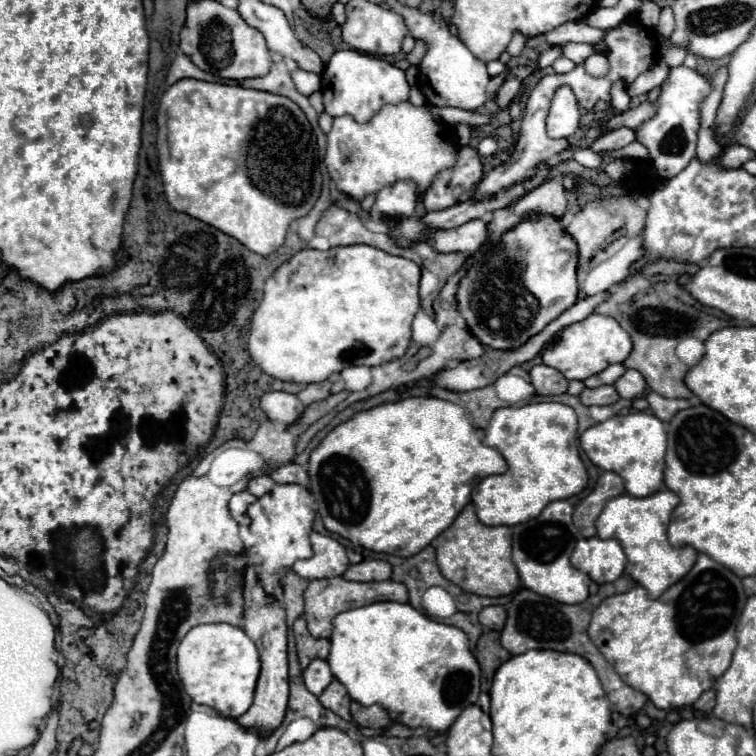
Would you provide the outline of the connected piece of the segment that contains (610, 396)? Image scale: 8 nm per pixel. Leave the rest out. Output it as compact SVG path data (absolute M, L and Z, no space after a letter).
M603 386L603 388L593 388L593 390L585 388L579 398L585 406L609 406L619 400L619 394L615 392L613 386Z

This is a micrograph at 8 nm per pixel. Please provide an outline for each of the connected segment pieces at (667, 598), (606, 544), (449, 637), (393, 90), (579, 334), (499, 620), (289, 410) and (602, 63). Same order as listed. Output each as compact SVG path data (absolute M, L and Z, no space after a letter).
M699 554L699 556L697 556L697 562L695 562L693 568L687 572L687 576L683 576L677 584L673 584L669 590L665 590L657 600L649 598L649 596L647 596L647 590L645 590L643 586L639 586L639 584L637 584L633 590L629 590L629 592L615 594L615 596L609 596L607 600L603 600L603 602L597 606L597 610L593 612L593 618L591 618L591 624L589 624L589 630L587 630L587 632L589 632L589 636L591 636L591 642L601 650L601 654L603 654L605 660L615 668L615 672L617 672L617 668L619 668L619 676L621 676L621 680L623 680L625 684L631 684L631 688L635 688L635 690L647 694L647 696L651 698L651 702L653 702L657 708L683 708L683 706L695 704L697 698L699 698L705 690L709 690L709 688L715 684L715 680L729 668L731 656L733 656L733 652L735 652L735 648L737 648L735 626L737 626L737 620L739 620L741 612L743 612L745 600L747 600L747 596L745 596L745 592L743 592L741 580L739 580L729 568L725 568L725 566L719 564L719 562L715 562L715 560L709 558L707 554Z
M581 538L571 556L571 564L581 572L589 574L597 584L617 580L625 568L625 552L617 540Z
M373 602L361 608L341 612L333 618L329 666L333 676L347 688L349 696L361 706L379 704L391 718L411 728L447 730L467 704L475 704L479 696L479 664L469 650L469 640L463 630L435 622L411 604L403 602Z
M337 50L321 74L325 112L329 116L349 114L359 124L369 122L375 116L375 112L379 112L387 104L407 102L409 90L411 86L401 68L359 50Z
M591 314L581 322L575 322L567 328L563 328L555 340L543 350L541 358L543 364L559 370L567 380L585 380L593 374L603 372L609 364L623 362L631 352L631 338L623 328L611 320L609 316Z
M487 606L487 608L483 608L481 614L479 614L479 622L481 622L481 626L485 626L489 630L503 630L505 608L503 606Z
M265 392L259 400L259 406L269 416L269 420L279 422L283 426L293 424L305 410L299 398L289 392Z
M593 54L585 60L585 68L591 76L603 76L603 74L607 74L609 64L607 64L607 58L603 54Z

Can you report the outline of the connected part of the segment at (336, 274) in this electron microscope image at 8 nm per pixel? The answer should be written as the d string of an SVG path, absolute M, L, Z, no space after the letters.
M365 244L327 252L305 248L267 278L263 300L251 318L249 354L265 374L299 384L323 382L347 366L379 366L395 360L411 342L411 322L419 312L419 276L421 268L415 262Z

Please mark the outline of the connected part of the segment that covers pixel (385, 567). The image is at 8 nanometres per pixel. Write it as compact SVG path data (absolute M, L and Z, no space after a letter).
M363 560L353 564L343 574L345 580L357 582L371 582L371 580L389 580L391 578L391 564L385 560Z

